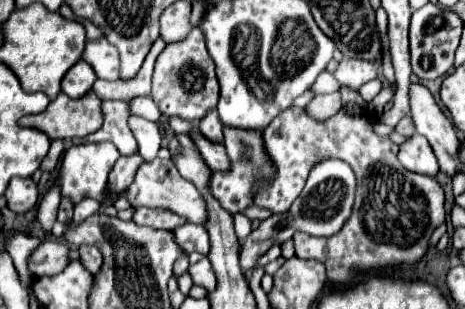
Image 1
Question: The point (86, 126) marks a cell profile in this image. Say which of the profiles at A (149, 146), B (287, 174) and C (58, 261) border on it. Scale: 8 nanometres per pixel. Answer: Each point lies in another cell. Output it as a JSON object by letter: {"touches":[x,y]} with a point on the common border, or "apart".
{"A":"apart","B":"apart","C":"apart"}

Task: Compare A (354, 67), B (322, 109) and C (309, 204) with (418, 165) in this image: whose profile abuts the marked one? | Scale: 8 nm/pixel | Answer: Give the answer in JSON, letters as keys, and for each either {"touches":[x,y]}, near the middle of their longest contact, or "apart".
{"A":"apart","B":"apart","C":"apart"}

